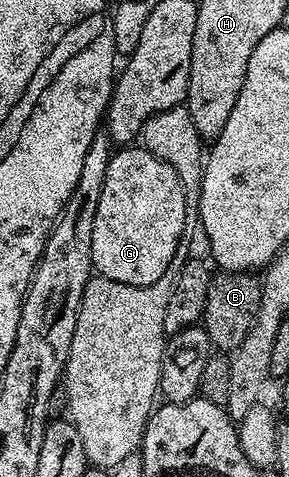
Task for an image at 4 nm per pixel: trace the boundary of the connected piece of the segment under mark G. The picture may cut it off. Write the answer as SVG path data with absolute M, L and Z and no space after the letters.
M120 147L113 152L106 167L106 183L102 183L102 195L98 195L98 211L94 215L94 235L90 243L92 268L114 283L126 283L134 287L146 287L158 283L166 271L173 268L176 248L184 237L184 228L188 225L190 206L178 171L170 167L150 150L137 147Z

